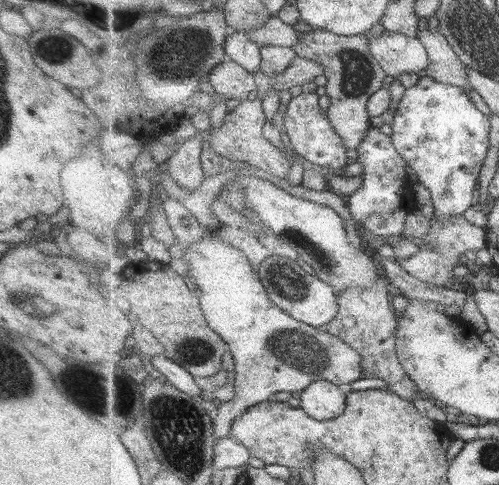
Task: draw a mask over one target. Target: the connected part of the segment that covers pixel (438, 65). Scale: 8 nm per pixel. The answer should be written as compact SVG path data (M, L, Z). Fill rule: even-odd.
M438 28L423 29L419 31L418 37L427 48L429 54L429 65L426 74L443 83L458 85L465 90L474 86L470 84L466 65L460 60L455 50L450 46L449 40Z

